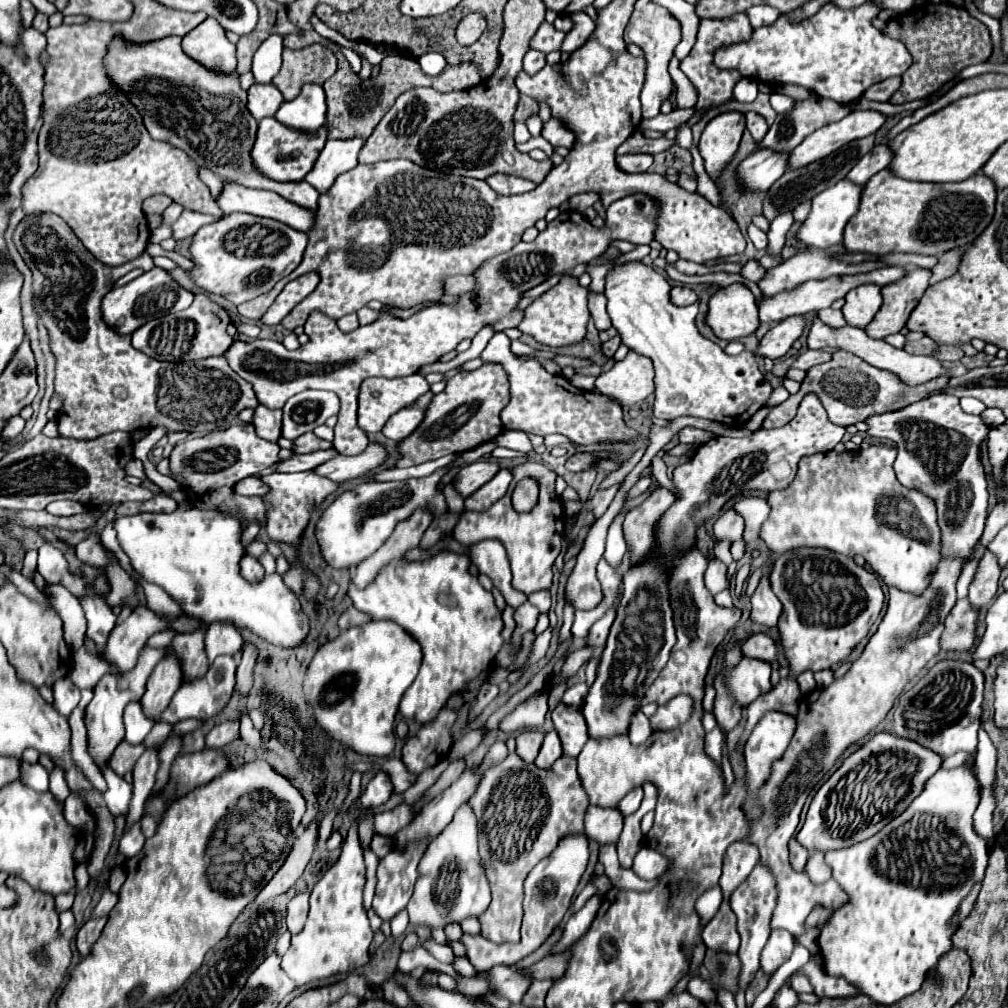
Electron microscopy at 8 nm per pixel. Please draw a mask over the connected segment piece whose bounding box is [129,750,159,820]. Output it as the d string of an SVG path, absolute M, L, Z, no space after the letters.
M143 752L143 756L133 766L133 798L131 798L131 820L137 820L143 816L145 800L155 784L155 774L159 768L159 756L157 752Z

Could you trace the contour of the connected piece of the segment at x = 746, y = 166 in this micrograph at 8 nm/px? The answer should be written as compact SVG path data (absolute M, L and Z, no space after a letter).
M757 150L739 166L739 180L749 192L767 192L769 186L789 170L789 154Z

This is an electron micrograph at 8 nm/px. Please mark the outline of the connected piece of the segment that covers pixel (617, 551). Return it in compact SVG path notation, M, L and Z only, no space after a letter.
M625 514L617 516L611 526L609 526L609 534L607 534L607 550L605 550L605 560L617 568L623 560L623 554L625 554L625 540L623 540L623 530L621 530L621 524L623 524L623 518Z

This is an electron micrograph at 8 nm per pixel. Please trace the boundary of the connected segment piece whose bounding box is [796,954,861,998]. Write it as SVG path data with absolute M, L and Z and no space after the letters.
M811 954L811 960L798 970L796 973L807 974L809 980L815 986L815 994L817 996L827 996L827 998L845 998L845 996L857 996L861 994L861 990L857 986L853 986L851 982L847 982L845 978L837 978L837 976L829 976L825 972L821 972L821 968L817 966L815 954Z

